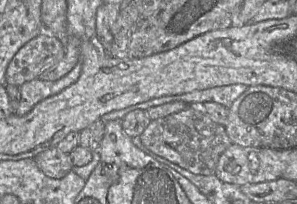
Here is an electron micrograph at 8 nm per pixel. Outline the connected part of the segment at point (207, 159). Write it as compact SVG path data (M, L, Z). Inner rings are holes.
M199 106L151 120L139 135L143 145L155 154L195 174L213 175L221 154L232 144L226 127L214 122Z

